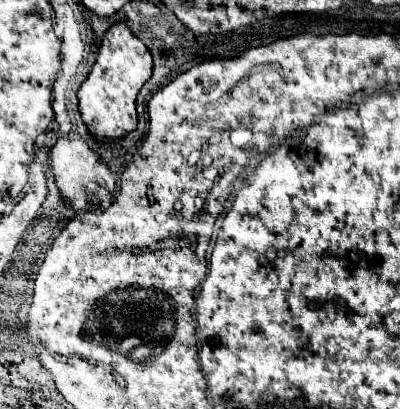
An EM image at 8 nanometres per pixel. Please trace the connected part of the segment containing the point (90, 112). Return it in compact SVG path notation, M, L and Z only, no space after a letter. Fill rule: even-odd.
M125 21L111 25L101 41L97 61L79 87L79 109L91 135L99 141L121 139L125 133L137 127L135 99L145 81L151 77L153 57L149 49L131 33Z

